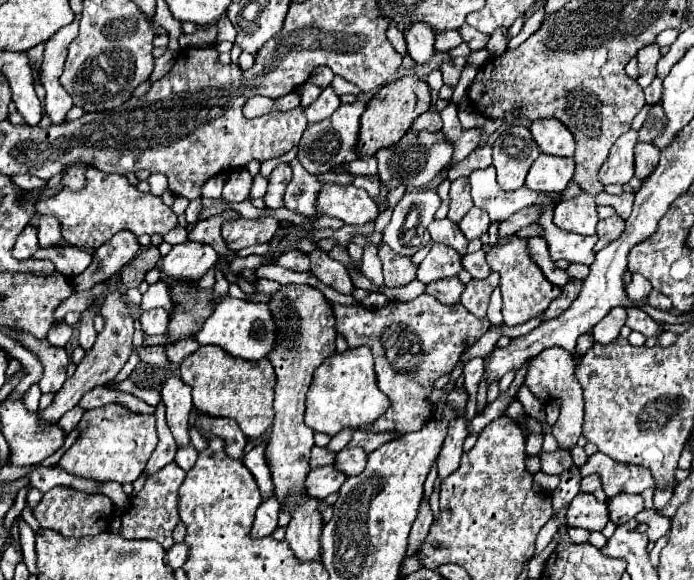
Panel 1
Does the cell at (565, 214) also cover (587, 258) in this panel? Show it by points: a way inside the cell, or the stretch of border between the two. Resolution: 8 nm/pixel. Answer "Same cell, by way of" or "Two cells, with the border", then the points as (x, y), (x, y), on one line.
Two cells, with the border (552, 208), (553, 223), (555, 223), (555, 225), (558, 228), (561, 228), (566, 232), (581, 234), (584, 236), (597, 234)

